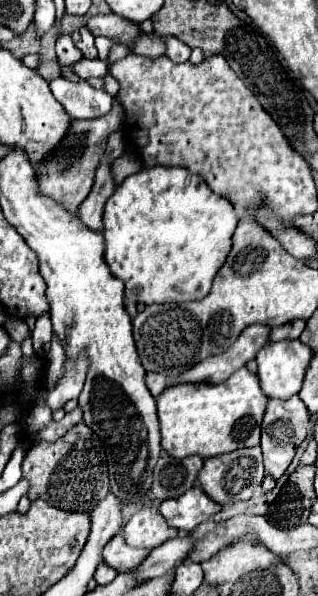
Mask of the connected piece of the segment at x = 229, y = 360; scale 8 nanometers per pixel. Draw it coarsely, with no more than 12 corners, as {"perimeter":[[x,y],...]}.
{"perimeter":[[250,325],[218,357],[172,383],[222,383],[270,343],[268,325]]}

